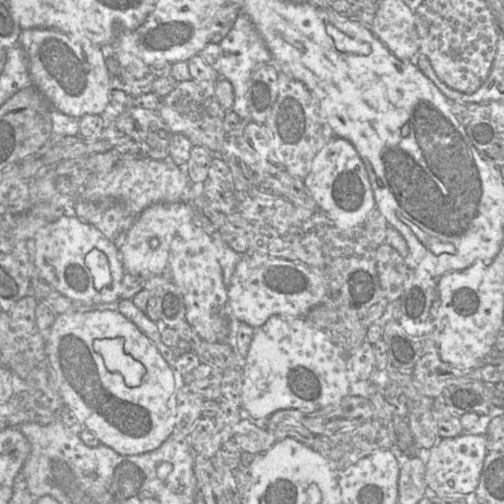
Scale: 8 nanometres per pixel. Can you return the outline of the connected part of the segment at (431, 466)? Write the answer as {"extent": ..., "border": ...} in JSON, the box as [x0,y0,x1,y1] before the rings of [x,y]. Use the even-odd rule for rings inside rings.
{"extent":[425,432,488,496],"border":[[[463,432],[453,438],[441,438],[428,454],[425,481],[436,496],[467,495],[477,490],[484,460],[488,453],[486,435]]]}

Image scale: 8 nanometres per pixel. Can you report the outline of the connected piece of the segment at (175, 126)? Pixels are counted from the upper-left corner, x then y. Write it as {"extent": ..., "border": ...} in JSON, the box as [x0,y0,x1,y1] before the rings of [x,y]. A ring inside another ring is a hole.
{"extent":[157,79,227,155],"border":[[[193,79],[178,82],[175,88],[161,99],[157,112],[173,134],[185,135],[192,146],[204,147],[213,155],[221,149],[225,139],[223,122],[227,111],[218,102],[214,82]]]}

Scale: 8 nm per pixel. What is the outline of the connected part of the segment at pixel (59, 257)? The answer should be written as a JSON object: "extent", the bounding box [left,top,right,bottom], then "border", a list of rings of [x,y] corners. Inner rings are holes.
{"extent":[33,212,125,305],"border":[[[70,212],[39,229],[33,239],[35,241],[33,262],[41,277],[61,295],[83,304],[93,305],[116,304],[120,300],[121,280],[125,270],[120,258],[119,248],[97,228]],[[93,249],[97,249],[106,255],[110,268],[111,283],[100,290],[94,287],[90,268],[85,264],[86,255]]]}

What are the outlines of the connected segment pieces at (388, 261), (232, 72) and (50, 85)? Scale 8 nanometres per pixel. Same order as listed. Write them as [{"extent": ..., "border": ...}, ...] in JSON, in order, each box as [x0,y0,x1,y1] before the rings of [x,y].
[{"extent":[376,243,408,302],"border":[[[383,243],[377,248],[376,262],[384,294],[389,302],[399,299],[408,277],[405,259],[390,245]]]},{"extent":[219,13,274,120],"border":[[[241,13],[237,17],[229,33],[220,42],[219,48],[219,76],[229,81],[234,91],[234,103],[231,111],[237,114],[242,120],[250,120],[250,111],[247,102],[250,76],[257,66],[264,63],[274,63],[272,55],[252,21],[244,13]]]},{"extent":[19,28,111,119],"border":[[[51,28],[22,30],[19,44],[28,57],[32,85],[52,108],[77,119],[104,113],[109,106],[110,75],[106,58],[111,56],[111,46],[96,46]]]}]

